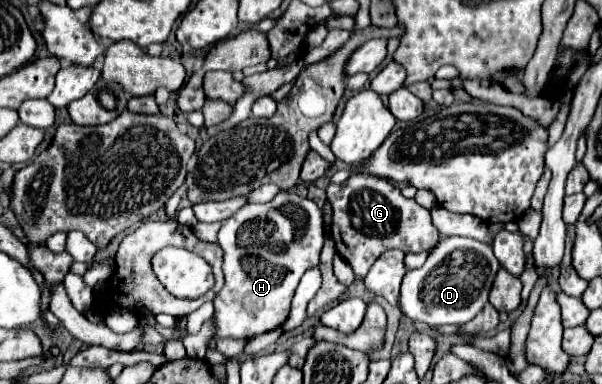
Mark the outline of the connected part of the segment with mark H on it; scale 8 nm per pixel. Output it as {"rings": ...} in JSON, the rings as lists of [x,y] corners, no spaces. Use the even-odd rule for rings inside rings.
{"rings":[[[278,192],[270,202],[248,204],[224,220],[218,244],[224,250],[226,284],[214,298],[216,332],[208,350],[216,350],[220,338],[254,338],[286,322],[302,274],[318,266],[324,244],[322,210],[310,198]]]}

